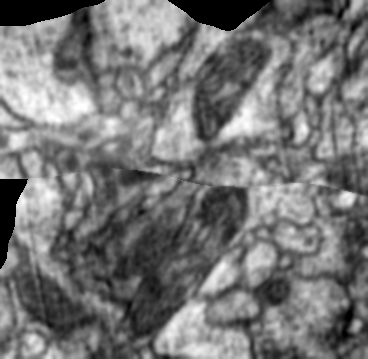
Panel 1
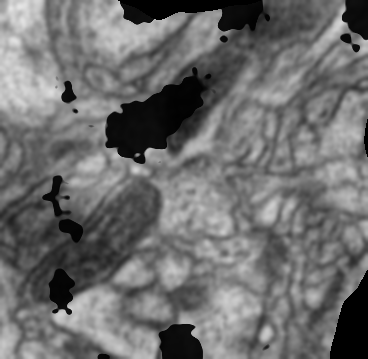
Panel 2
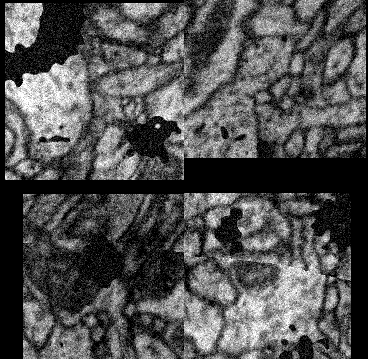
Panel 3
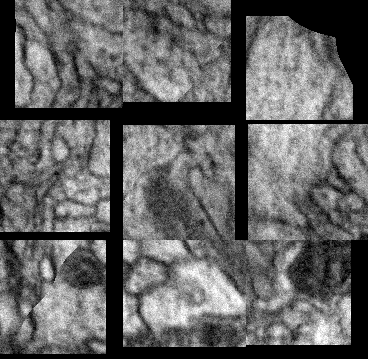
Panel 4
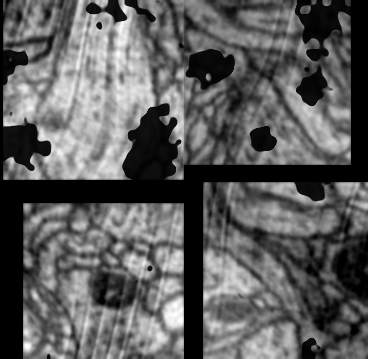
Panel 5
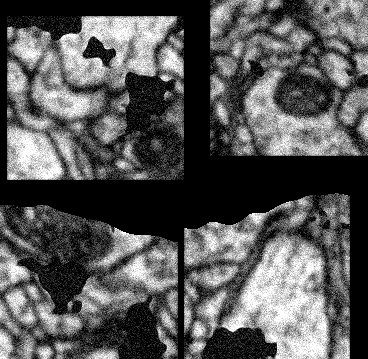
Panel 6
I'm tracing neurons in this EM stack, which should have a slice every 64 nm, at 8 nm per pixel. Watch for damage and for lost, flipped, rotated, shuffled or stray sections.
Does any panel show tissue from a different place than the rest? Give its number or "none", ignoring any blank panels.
none

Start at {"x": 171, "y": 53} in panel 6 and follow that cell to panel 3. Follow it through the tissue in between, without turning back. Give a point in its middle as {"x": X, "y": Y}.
{"x": 29, "y": 168}

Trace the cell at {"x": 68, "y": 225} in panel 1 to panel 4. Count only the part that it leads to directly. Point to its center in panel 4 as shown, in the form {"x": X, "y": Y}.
{"x": 350, "y": 203}

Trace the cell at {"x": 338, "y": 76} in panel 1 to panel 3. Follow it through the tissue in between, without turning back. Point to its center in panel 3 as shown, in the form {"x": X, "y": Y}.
{"x": 275, "y": 20}

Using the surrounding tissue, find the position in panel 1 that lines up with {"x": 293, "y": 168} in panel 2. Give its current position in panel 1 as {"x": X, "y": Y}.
{"x": 336, "y": 157}

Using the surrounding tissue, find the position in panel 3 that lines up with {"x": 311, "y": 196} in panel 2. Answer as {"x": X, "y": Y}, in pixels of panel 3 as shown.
{"x": 335, "y": 130}

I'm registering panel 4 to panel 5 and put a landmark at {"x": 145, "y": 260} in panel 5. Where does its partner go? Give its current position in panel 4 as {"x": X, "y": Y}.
{"x": 127, "y": 241}

